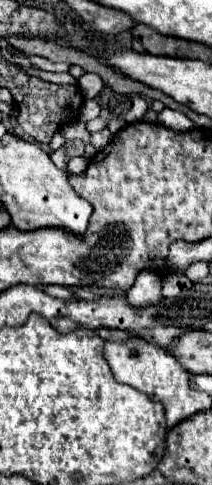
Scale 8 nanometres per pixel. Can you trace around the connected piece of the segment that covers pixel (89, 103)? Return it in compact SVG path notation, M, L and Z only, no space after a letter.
M86 99L83 103L80 114L79 120L87 123L94 118L97 118L100 115L101 107L94 99Z

